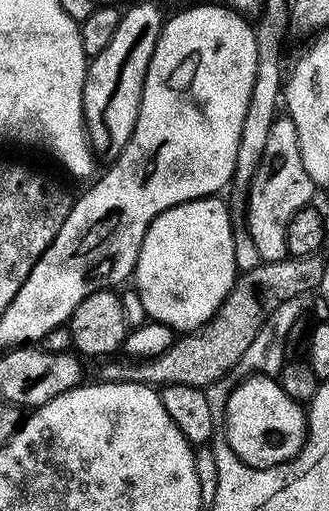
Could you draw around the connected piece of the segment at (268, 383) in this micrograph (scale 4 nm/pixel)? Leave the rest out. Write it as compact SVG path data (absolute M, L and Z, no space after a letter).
M251 375L234 386L226 403L222 436L228 440L234 455L255 469L269 469L294 459L304 448L308 419L301 402L282 391L279 380L271 376Z

